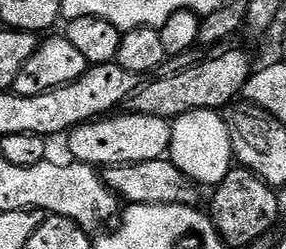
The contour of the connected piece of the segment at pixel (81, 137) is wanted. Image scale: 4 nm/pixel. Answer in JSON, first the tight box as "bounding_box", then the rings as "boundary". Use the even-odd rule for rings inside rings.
{"bounding_box":[67,111,172,170],"boundary":[[[124,111],[109,114],[98,120],[88,120],[67,133],[68,152],[72,155],[69,157],[75,163],[91,164],[100,170],[118,164],[150,162],[167,157],[172,137],[171,123],[154,114]]]}

